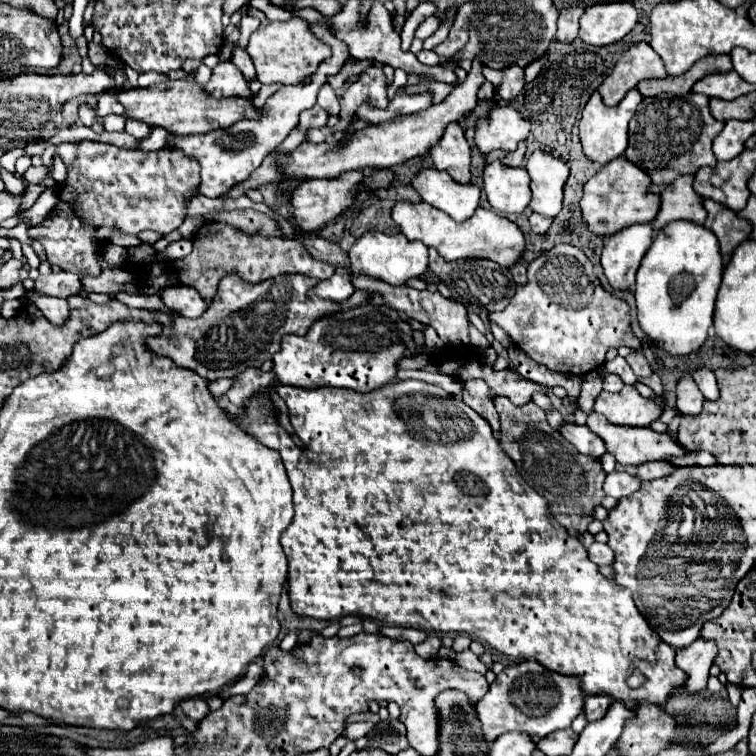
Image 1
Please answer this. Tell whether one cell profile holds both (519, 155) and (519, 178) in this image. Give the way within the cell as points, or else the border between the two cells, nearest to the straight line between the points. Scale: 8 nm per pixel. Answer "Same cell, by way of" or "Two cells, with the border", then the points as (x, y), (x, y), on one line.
Two cells, with the border (487, 164), (492, 163), (493, 161), (501, 161), (503, 165), (509, 167), (522, 167), (525, 165)

